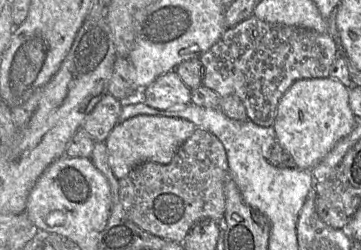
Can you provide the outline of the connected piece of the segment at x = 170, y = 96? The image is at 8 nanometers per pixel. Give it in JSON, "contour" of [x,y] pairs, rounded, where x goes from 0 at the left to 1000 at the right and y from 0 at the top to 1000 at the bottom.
{"contour":[[[468,284],[402,348],[393,392],[399,412],[421,432],[465,440],[526,416],[529,368],[485,284]]]}

